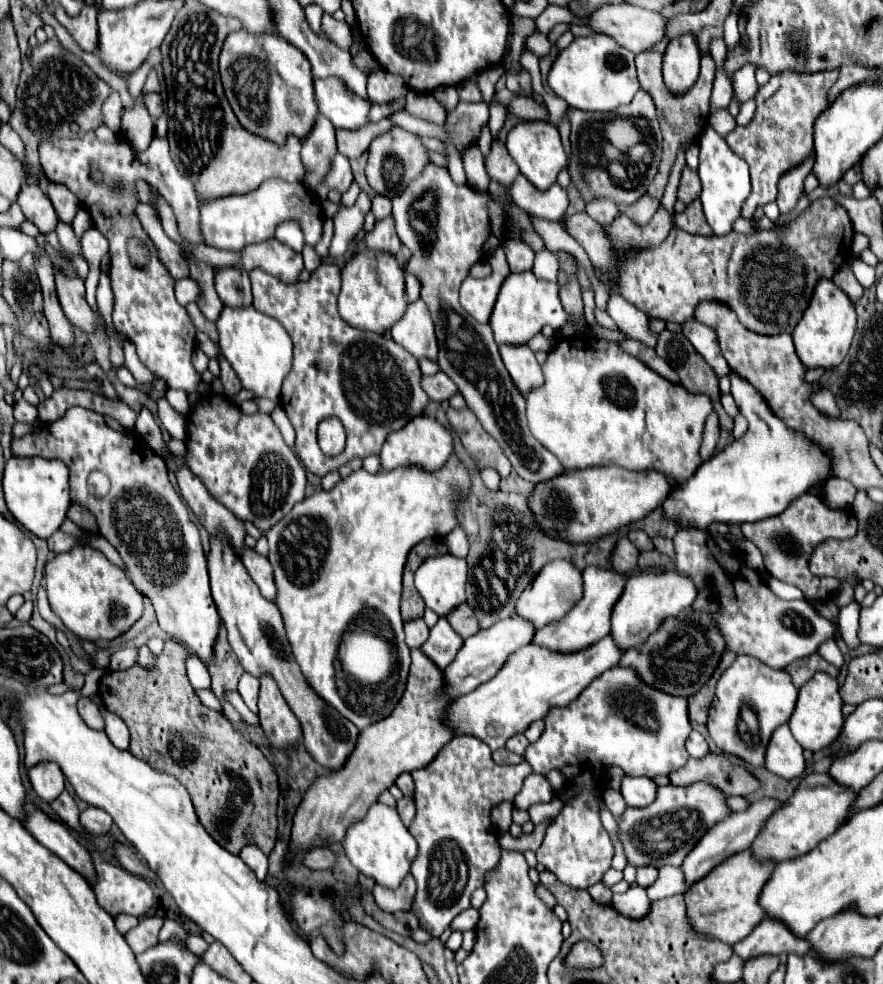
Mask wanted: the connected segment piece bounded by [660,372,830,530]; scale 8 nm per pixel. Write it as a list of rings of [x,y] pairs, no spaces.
[[[730,372],[732,396],[740,414],[748,420],[748,432],[724,450],[702,462],[686,482],[676,484],[664,498],[660,510],[664,520],[674,520],[684,528],[708,528],[714,522],[756,522],[780,514],[788,500],[804,494],[812,484],[830,478],[830,460],[824,450],[802,434],[786,428],[772,414],[758,390],[736,372]]]

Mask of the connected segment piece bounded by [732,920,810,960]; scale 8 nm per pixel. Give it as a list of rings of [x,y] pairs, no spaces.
[[[762,920],[744,940],[732,946],[734,954],[742,960],[752,960],[758,956],[782,956],[794,954],[804,956],[808,954],[808,942],[796,940],[790,932],[784,932],[780,924],[772,924],[772,920]]]

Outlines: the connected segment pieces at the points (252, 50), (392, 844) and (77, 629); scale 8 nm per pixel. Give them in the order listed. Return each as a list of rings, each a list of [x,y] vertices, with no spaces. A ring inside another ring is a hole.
[[[244,30],[232,32],[222,46],[220,76],[226,98],[238,122],[248,132],[278,146],[284,146],[290,134],[304,140],[312,132],[318,108],[310,62],[282,36],[252,36]]]
[[[380,802],[372,804],[372,808],[368,810],[368,814],[358,820],[354,826],[348,828],[346,838],[342,840],[344,852],[350,858],[350,862],[368,878],[372,878],[376,884],[388,888],[388,890],[396,890],[402,880],[410,874],[412,862],[418,854],[418,846],[416,840],[412,838],[410,830],[402,824],[396,808],[384,806]]]
[[[74,546],[52,558],[46,564],[46,590],[52,610],[80,640],[114,640],[132,628],[144,612],[144,596],[132,586],[124,570],[90,546]]]

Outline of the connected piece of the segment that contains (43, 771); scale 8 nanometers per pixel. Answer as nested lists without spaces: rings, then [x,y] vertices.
[[[46,762],[46,764],[36,764],[28,770],[28,780],[32,784],[32,790],[44,800],[44,802],[52,802],[62,790],[64,790],[64,776],[58,768],[58,764],[54,762]]]

